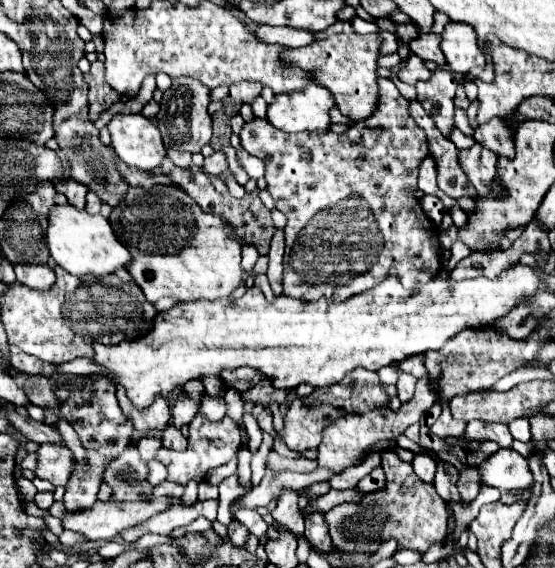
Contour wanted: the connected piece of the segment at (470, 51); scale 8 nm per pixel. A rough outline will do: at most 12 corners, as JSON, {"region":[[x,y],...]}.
{"region":[[449,21],[441,51],[453,73],[485,67],[469,25]]}

